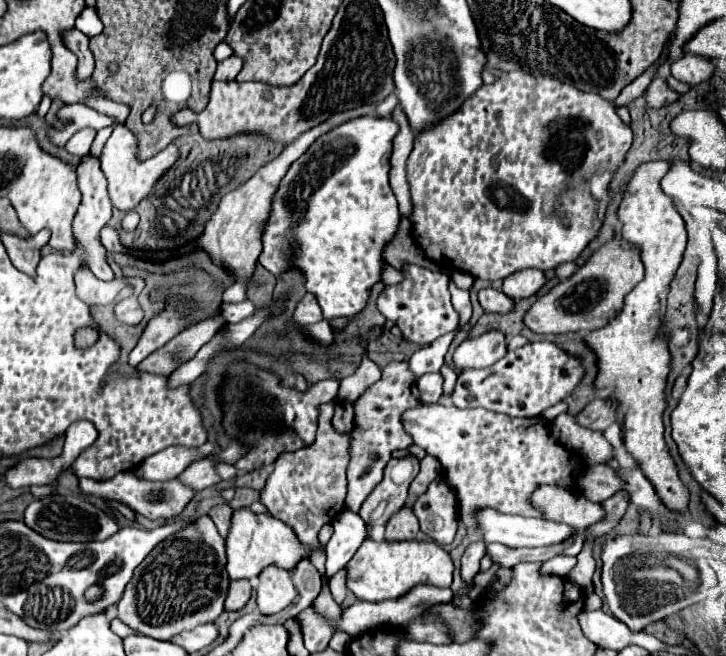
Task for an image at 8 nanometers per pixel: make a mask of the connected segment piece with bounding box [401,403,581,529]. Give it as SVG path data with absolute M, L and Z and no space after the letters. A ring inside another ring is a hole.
M435 403L407 409L401 421L413 443L441 461L443 477L457 493L461 519L471 529L475 529L471 513L485 507L539 517L527 503L531 491L543 483L559 483L573 489L581 471L581 465L573 463L573 453L553 439L543 417L515 419L487 409L459 409L451 403Z

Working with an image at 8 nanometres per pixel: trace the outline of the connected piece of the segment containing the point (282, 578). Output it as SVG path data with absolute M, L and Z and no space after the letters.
M267 565L259 573L257 583L257 605L263 615L273 615L283 611L295 597L295 587L291 575L277 565Z

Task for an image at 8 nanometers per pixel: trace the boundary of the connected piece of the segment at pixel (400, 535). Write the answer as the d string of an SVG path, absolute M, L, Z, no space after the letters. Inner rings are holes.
M405 505L401 511L397 511L385 529L387 541L413 541L419 535L419 523L415 515L411 515L411 507Z

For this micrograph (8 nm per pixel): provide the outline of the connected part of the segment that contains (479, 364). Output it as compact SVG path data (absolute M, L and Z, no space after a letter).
M489 331L487 335L463 341L453 353L453 363L459 373L467 369L485 369L497 363L505 353L505 335L501 331Z

